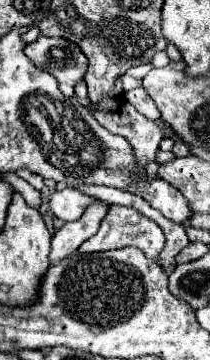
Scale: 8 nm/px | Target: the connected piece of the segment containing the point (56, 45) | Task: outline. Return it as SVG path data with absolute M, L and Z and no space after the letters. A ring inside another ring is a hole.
M39 37L37 41L25 47L25 55L33 59L37 67L43 67L59 81L59 89L63 95L73 97L75 85L83 81L87 73L87 57L79 49L79 45L63 39L63 37Z

